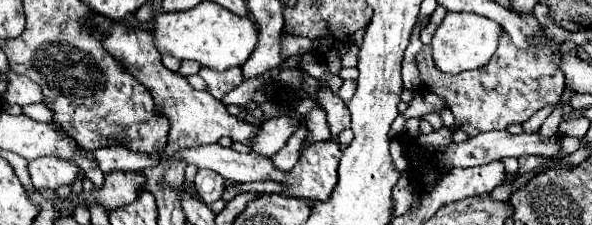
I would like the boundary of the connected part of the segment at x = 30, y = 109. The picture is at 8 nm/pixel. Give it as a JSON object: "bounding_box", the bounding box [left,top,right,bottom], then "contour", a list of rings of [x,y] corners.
{"bounding_box":[22,103,64,132],"contour":[[[42,103],[28,104],[23,107],[22,113],[32,117],[32,119],[36,121],[50,123],[55,127],[56,130],[64,132],[62,126],[53,120],[52,112],[48,110],[48,108],[46,108]]]}

